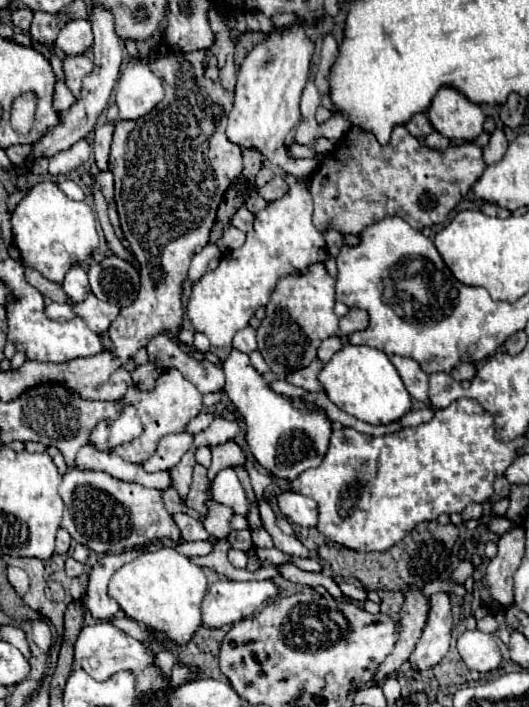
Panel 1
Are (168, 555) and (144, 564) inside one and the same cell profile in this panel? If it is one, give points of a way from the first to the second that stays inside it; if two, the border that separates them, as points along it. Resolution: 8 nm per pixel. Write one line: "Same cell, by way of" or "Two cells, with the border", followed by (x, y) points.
Same cell, by way of (157, 565)

